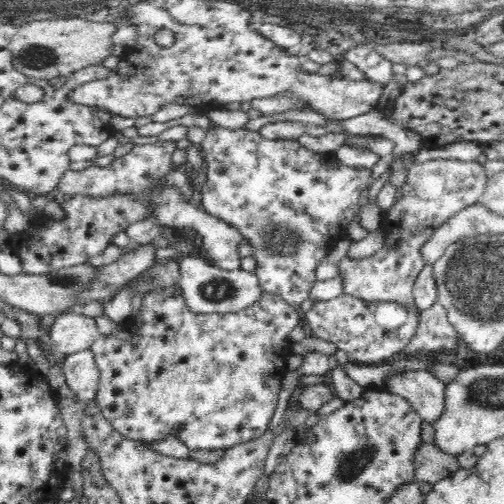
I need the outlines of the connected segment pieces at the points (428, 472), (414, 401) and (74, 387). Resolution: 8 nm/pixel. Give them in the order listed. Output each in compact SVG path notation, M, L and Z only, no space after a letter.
M421 442L414 453L415 480L435 485L439 480L448 478L460 465L458 457L442 452L432 443Z
M417 369L385 380L385 390L405 398L422 420L432 424L443 413L446 384L434 374Z
M91 349L68 354L63 360L66 383L80 402L95 400L100 387L100 369Z

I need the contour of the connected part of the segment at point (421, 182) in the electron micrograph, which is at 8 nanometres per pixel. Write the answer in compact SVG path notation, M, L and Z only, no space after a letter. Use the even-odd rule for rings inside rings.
M434 159L410 166L400 191L402 196L382 217L380 228L386 233L384 247L370 258L342 259L338 276L343 277L344 293L368 305L398 303L400 307L414 307L413 287L426 265L422 246L434 230L462 208L479 204L486 182L484 165L477 161Z

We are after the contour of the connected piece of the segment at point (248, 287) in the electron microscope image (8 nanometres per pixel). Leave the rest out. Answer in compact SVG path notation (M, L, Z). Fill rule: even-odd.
M192 255L184 256L178 262L181 273L178 286L189 310L194 314L240 313L250 309L262 299L263 289L259 286L259 279L251 272L242 269L222 270L208 260L194 258Z

